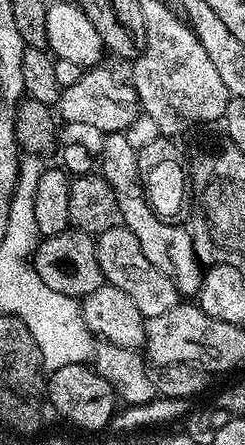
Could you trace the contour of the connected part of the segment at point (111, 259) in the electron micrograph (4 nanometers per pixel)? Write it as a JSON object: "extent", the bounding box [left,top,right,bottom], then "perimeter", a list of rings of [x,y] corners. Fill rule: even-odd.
{"extent":[94,226,181,320],"perimeter":[[[126,226],[110,228],[109,231],[98,234],[96,241],[94,260],[102,271],[104,282],[129,295],[146,320],[174,309],[180,302],[181,295],[176,291],[176,285],[145,258],[137,237]]]}

